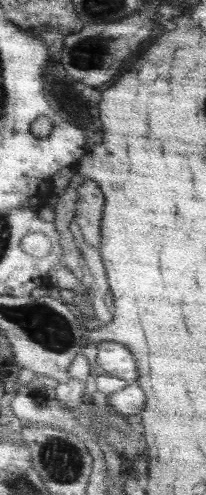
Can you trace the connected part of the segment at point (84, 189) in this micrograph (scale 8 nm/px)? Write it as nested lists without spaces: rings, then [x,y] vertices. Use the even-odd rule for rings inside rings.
[[[84,176],[83,178],[83,183],[77,188],[80,198],[75,219],[81,226],[86,240],[100,247],[103,244],[103,220],[107,196],[98,181]]]

